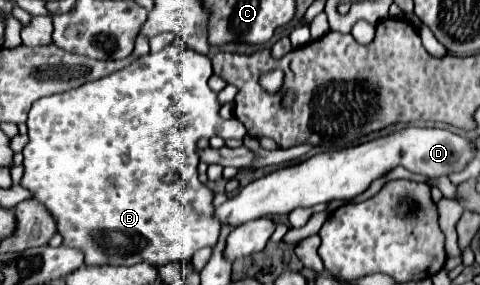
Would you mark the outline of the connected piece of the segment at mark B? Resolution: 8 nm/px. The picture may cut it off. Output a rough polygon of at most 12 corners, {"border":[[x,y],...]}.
{"border":[[182,38],[40,98],[22,186],[88,266],[218,240]]}

